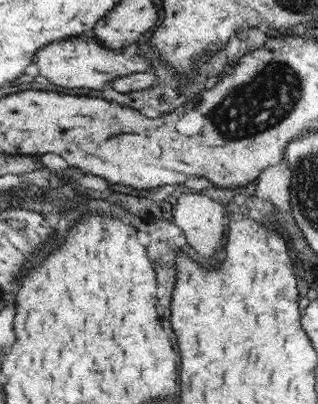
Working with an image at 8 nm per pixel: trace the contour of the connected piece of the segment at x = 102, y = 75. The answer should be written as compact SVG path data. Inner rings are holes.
M81 34L75 38L51 42L43 50L37 52L33 58L33 64L39 72L39 80L47 80L49 84L61 86L61 88L93 88L101 90L105 88L111 80L127 76L127 74L141 74L151 70L151 62L137 52L129 58L125 58L123 50L109 50L101 40L95 40L91 34Z

